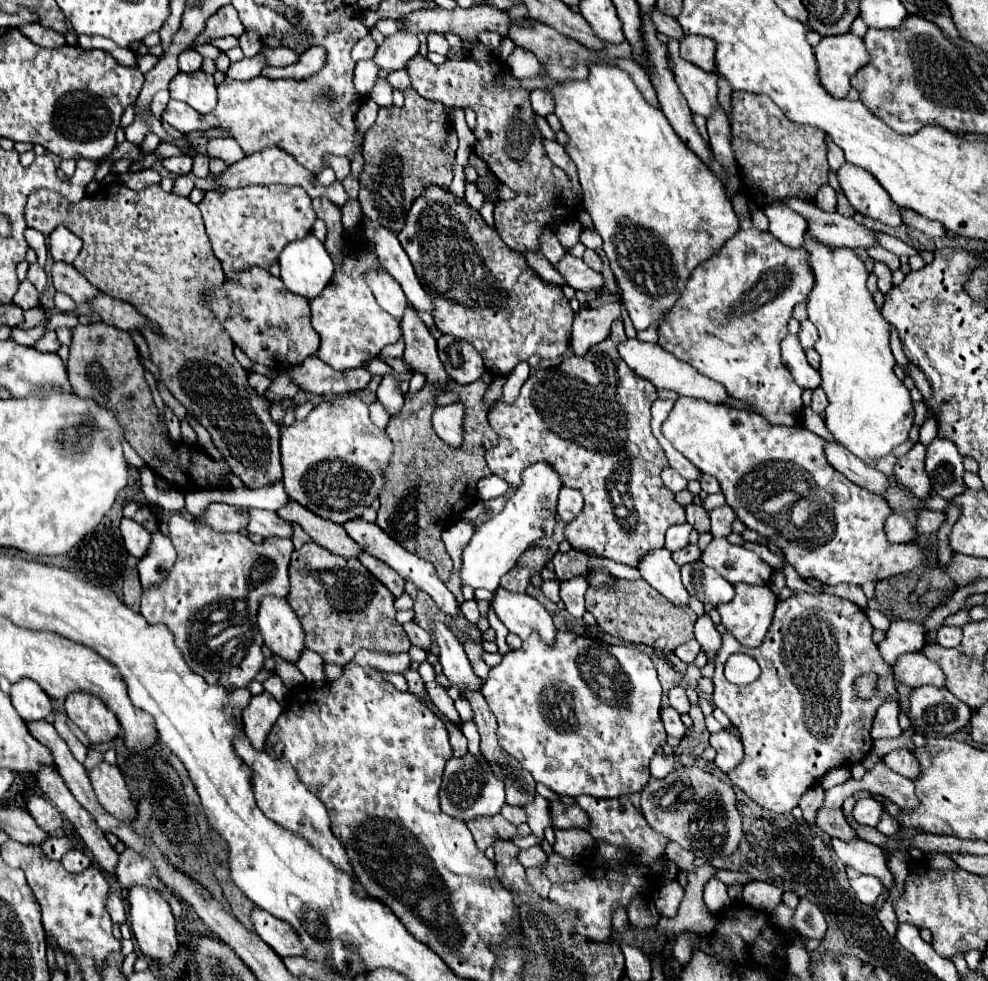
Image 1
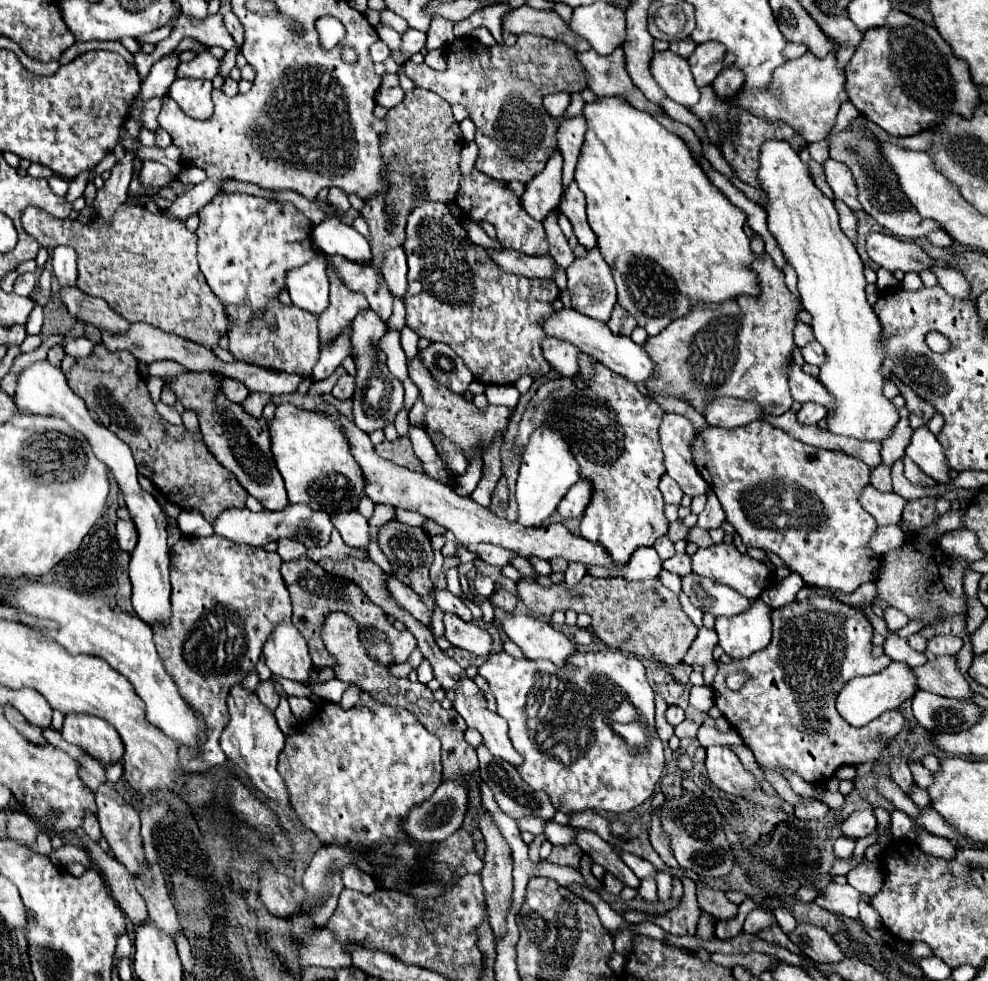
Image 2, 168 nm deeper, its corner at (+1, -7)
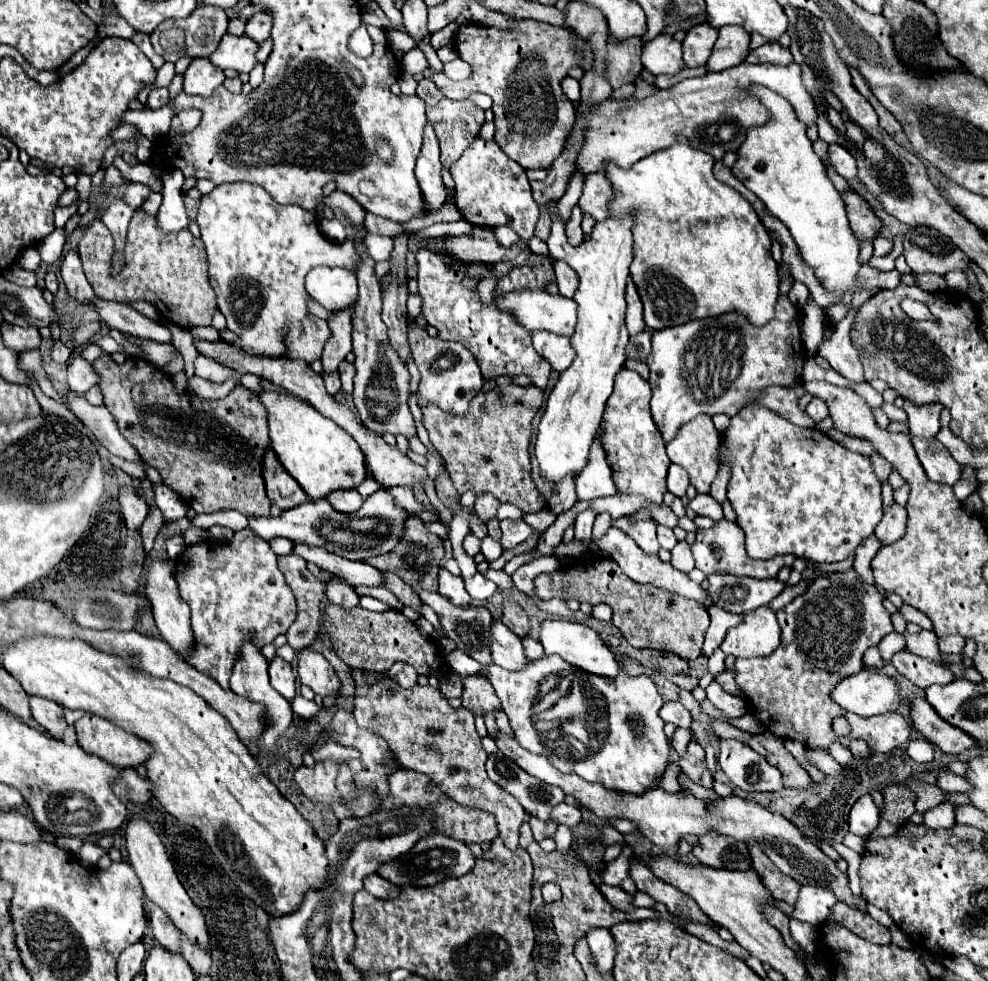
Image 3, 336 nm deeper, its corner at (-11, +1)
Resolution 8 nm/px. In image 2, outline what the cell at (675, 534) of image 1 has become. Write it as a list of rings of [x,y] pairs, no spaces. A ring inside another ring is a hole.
[[[667,536],[659,538],[659,542],[655,542],[655,546],[653,546],[653,548],[657,550],[657,554],[659,554],[659,558],[661,558],[661,560],[667,560],[667,558],[671,558],[671,556],[675,554],[673,542],[671,542]]]

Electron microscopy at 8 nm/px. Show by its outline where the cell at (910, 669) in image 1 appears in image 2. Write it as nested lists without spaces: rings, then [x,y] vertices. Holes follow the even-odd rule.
[[[891,662],[891,666],[887,666],[879,674],[851,678],[851,682],[847,682],[843,686],[843,690],[837,694],[835,706],[847,724],[859,728],[863,724],[869,724],[871,720],[879,718],[887,710],[897,710],[907,698],[913,698],[915,692],[917,692],[917,686],[915,686],[915,676],[913,676],[911,668],[901,662]]]

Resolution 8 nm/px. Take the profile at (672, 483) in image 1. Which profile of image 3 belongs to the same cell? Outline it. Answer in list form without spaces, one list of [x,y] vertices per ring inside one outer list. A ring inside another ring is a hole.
[[[671,464],[671,466],[669,466],[669,474],[667,474],[667,490],[673,492],[675,496],[683,498],[687,486],[689,486],[689,476],[687,476],[687,472],[685,472],[681,466]]]

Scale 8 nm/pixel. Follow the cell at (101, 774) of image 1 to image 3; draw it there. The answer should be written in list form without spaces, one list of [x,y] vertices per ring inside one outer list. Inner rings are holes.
[[[133,814],[131,820],[125,826],[125,840],[127,840],[127,852],[129,852],[129,864],[133,866],[135,874],[139,876],[143,890],[145,890],[145,898],[149,898],[151,902],[155,902],[159,908],[163,908],[167,912],[167,916],[173,920],[173,924],[183,930],[191,940],[197,940],[201,946],[209,948],[209,932],[205,926],[205,918],[201,914],[201,910],[191,902],[191,898],[187,896],[183,884],[177,878],[177,872],[165,852],[165,846],[161,842],[161,838],[157,836],[157,832],[153,830],[153,826],[149,824],[149,820],[143,814]]]

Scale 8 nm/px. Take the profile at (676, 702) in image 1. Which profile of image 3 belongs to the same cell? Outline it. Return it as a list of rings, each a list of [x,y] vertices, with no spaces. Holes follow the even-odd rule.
[[[665,702],[663,708],[659,710],[659,716],[675,726],[683,726],[683,728],[691,726],[691,714],[681,702]]]

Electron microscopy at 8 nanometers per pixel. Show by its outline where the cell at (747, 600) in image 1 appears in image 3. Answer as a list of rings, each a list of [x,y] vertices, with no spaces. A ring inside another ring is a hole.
[[[761,606],[743,614],[743,622],[727,632],[721,650],[737,658],[755,658],[771,654],[779,644],[781,628],[775,612]]]

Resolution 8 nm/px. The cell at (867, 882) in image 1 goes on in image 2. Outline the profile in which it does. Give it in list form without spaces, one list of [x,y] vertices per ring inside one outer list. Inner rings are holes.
[[[829,882],[829,886],[825,888],[825,892],[821,896],[815,898],[815,904],[819,904],[821,908],[833,912],[833,914],[841,914],[847,918],[857,918],[857,904],[861,900],[861,894],[849,886],[849,884],[835,884]]]

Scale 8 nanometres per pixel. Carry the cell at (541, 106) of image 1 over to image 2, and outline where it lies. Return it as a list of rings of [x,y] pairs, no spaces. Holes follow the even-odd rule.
[[[557,92],[557,94],[545,96],[543,104],[545,104],[547,112],[549,112],[553,118],[561,118],[563,112],[567,110],[567,106],[569,106],[569,94],[565,94],[565,92]]]

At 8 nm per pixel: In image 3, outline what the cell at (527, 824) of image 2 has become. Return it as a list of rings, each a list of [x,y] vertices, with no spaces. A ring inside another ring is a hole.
[[[559,804],[553,808],[553,812],[549,814],[547,822],[555,822],[555,824],[567,824],[567,826],[577,826],[581,822],[581,812],[573,806],[567,804]]]

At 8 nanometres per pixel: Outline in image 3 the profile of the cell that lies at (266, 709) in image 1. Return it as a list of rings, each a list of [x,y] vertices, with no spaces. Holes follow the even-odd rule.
[[[275,656],[275,660],[269,664],[269,678],[271,678],[271,686],[289,702],[295,696],[295,676],[293,676],[293,668],[289,662],[281,660],[279,656]]]

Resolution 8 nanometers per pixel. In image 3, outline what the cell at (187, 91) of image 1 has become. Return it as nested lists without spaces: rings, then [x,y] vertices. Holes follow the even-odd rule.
[[[195,58],[185,70],[183,90],[191,96],[209,98],[219,84],[223,84],[225,74],[221,68],[207,62],[207,58]]]

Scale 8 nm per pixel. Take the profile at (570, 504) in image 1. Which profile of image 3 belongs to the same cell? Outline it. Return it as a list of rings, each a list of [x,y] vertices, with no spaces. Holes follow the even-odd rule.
[[[600,427],[594,438],[593,446],[591,446],[589,464],[583,468],[579,478],[575,478],[579,500],[593,500],[593,498],[617,494],[615,482],[611,478],[611,466],[601,450],[601,434],[603,430]]]

